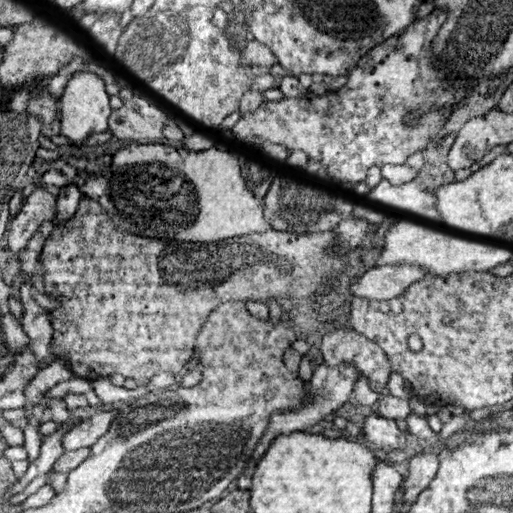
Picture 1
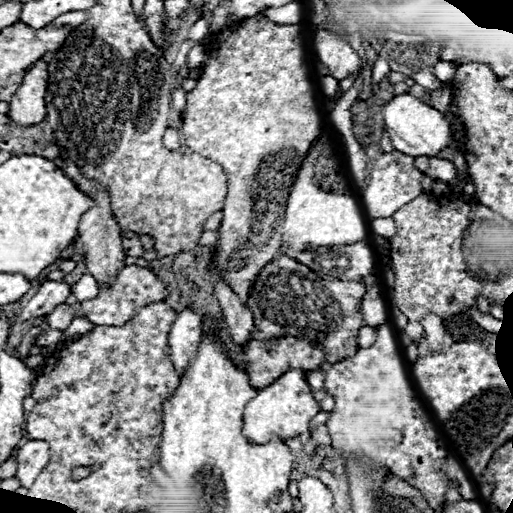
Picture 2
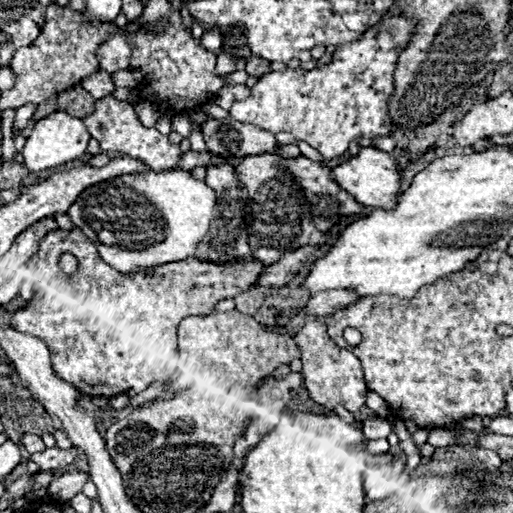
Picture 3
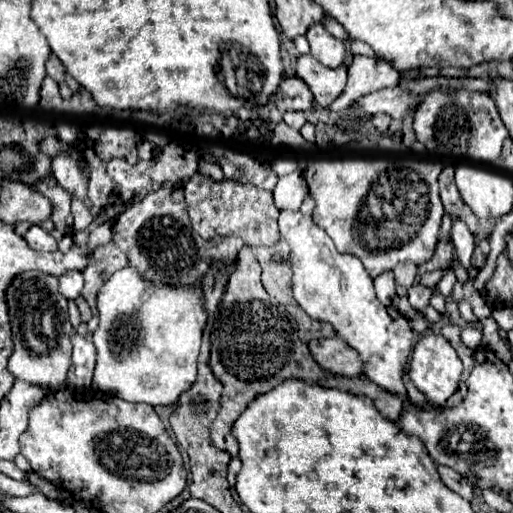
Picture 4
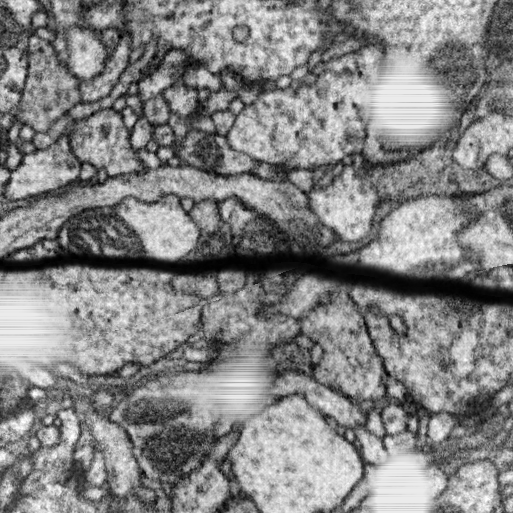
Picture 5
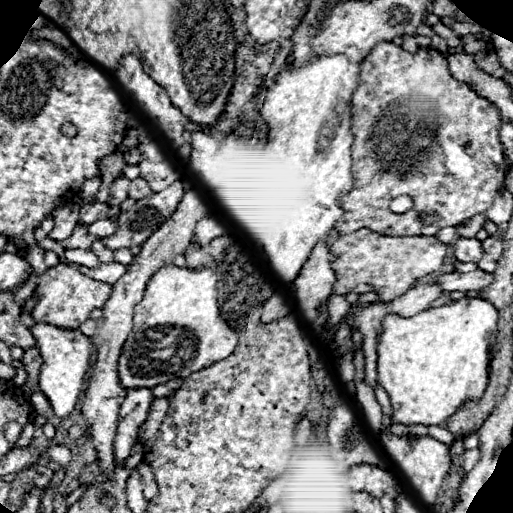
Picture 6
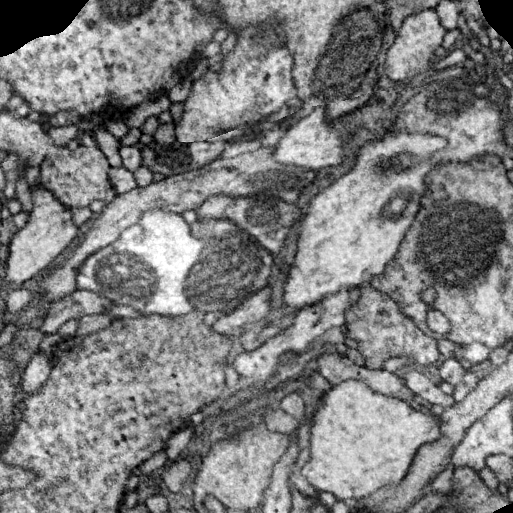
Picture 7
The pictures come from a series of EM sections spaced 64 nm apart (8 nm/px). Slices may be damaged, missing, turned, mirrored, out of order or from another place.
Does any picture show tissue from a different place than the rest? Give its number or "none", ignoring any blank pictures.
4

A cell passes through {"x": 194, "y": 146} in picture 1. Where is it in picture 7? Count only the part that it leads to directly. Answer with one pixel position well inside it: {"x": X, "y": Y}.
{"x": 76, "y": 171}

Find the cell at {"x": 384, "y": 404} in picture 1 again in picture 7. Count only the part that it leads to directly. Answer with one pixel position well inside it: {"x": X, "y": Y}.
{"x": 451, "y": 372}

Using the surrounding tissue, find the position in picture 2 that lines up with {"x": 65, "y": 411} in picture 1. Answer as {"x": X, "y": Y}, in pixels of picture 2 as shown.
{"x": 187, "y": 14}

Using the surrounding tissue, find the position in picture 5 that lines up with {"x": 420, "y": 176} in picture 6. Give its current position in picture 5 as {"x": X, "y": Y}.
{"x": 431, "y": 330}

